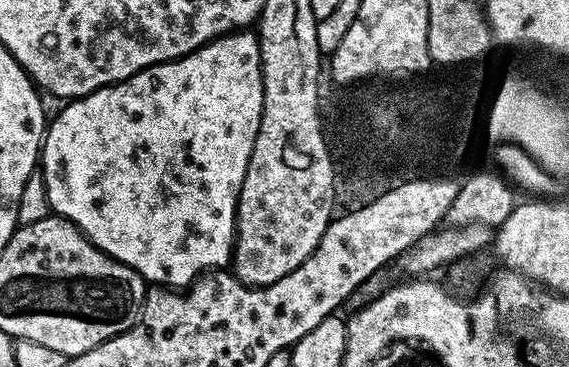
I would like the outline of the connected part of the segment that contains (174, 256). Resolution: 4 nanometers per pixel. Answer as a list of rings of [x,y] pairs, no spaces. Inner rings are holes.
[[[239,29],[228,35],[219,35],[211,43],[196,49],[191,55],[180,59],[170,59],[167,63],[157,63],[137,71],[122,83],[112,83],[101,87],[91,95],[69,100],[58,116],[49,120],[40,152],[40,174],[46,186],[46,196],[50,210],[69,223],[74,223],[91,239],[105,255],[136,269],[147,284],[185,289],[199,275],[222,269],[231,262],[234,253],[234,237],[238,229],[238,194],[252,157],[256,133],[260,129],[260,117],[264,105],[262,88],[262,50],[257,34],[250,29]]]

